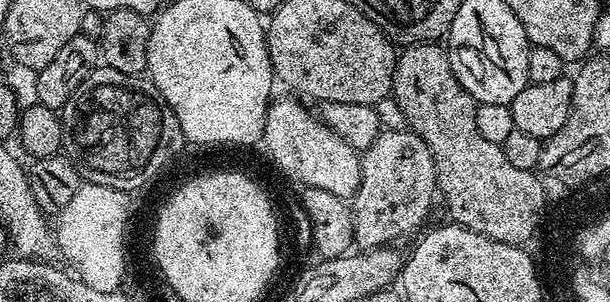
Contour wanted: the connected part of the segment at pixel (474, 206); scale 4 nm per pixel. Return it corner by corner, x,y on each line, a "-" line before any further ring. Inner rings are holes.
433,42
423,44
408,45
398,55
397,68
393,71
393,91
391,95
395,98
395,102
399,102
399,110
403,110
403,118
407,118
409,128
415,134
419,134
419,138
423,138
423,142
427,142
427,146
433,155
433,161
437,167
437,190
440,199
445,199
445,208
450,221
459,219
469,224
469,227
481,229
481,232
486,232
489,236
501,237
501,240
522,241
522,237
529,236
530,229
534,227
534,221
537,220
538,208
541,208
541,191
545,188
542,182
537,178
536,171
528,172
527,170
515,170
515,166
511,166
511,162
507,162
507,154
503,154
500,144
495,142
487,142
487,138
483,138
483,134
479,134
479,126
475,126
475,114
477,113
477,101
472,96
467,94
467,90
461,88
461,84
455,78
455,74
451,70
451,62
444,47
438,46

